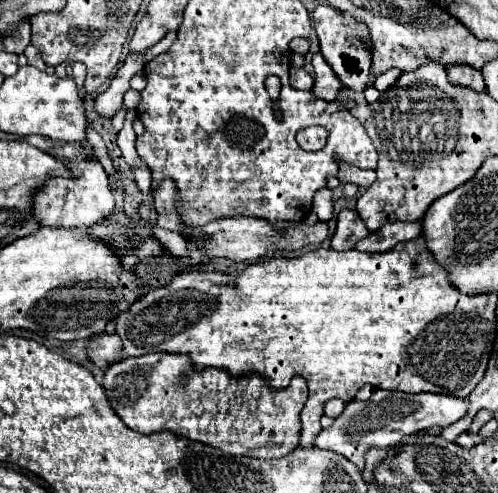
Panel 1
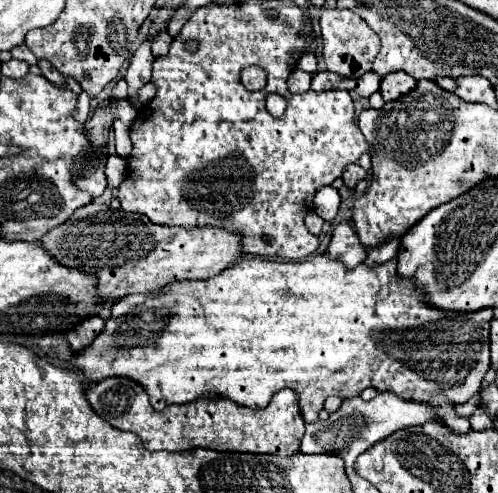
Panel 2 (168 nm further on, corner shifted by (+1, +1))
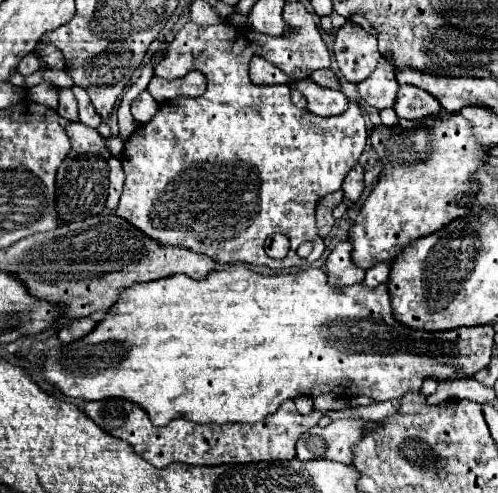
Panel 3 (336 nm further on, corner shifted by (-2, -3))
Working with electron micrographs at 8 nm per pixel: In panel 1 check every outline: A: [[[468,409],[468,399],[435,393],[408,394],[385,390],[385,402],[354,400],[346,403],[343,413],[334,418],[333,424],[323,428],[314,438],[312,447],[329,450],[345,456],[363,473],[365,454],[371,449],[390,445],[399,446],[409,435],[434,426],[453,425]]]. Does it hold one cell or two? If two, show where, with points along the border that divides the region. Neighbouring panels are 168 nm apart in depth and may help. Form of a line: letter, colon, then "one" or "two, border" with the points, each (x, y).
A: one

